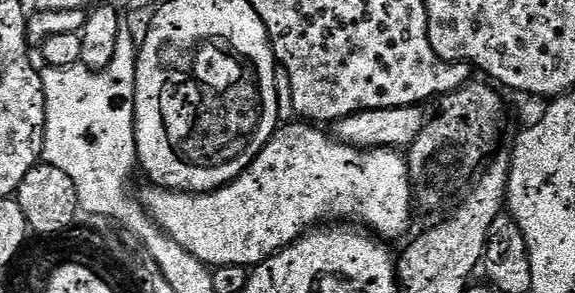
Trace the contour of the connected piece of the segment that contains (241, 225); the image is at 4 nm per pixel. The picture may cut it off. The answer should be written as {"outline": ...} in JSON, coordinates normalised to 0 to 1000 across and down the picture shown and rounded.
{"outline":[[[511,410],[475,447],[475,461],[468,468],[468,485],[450,519],[450,532],[443,532],[440,556],[407,621],[397,621],[395,631],[381,638],[379,648],[363,648],[357,662],[323,662],[320,648],[285,648],[282,635],[259,628],[254,631],[252,652],[243,652],[245,696],[257,717],[266,754],[280,775],[280,788],[290,805],[297,805],[297,819],[304,819],[304,833],[311,833],[320,853],[332,860],[332,874],[339,874],[365,915],[386,908],[388,901],[416,901],[417,908],[438,915],[449,894],[461,894],[466,881],[473,881],[475,870],[483,867],[497,840],[510,836],[539,778],[550,775],[553,765],[570,761],[565,758],[570,744],[607,751],[600,744],[621,741],[630,758],[623,758],[630,775],[640,778],[663,819],[678,819],[677,812],[690,812],[696,799],[708,795],[711,785],[711,727],[722,717],[722,693],[718,683],[718,618],[711,608],[711,560],[706,529],[696,509],[673,498],[647,505],[617,498],[581,464],[577,454],[572,454],[574,461],[563,457],[558,444],[563,440],[553,437],[536,413]]]}

